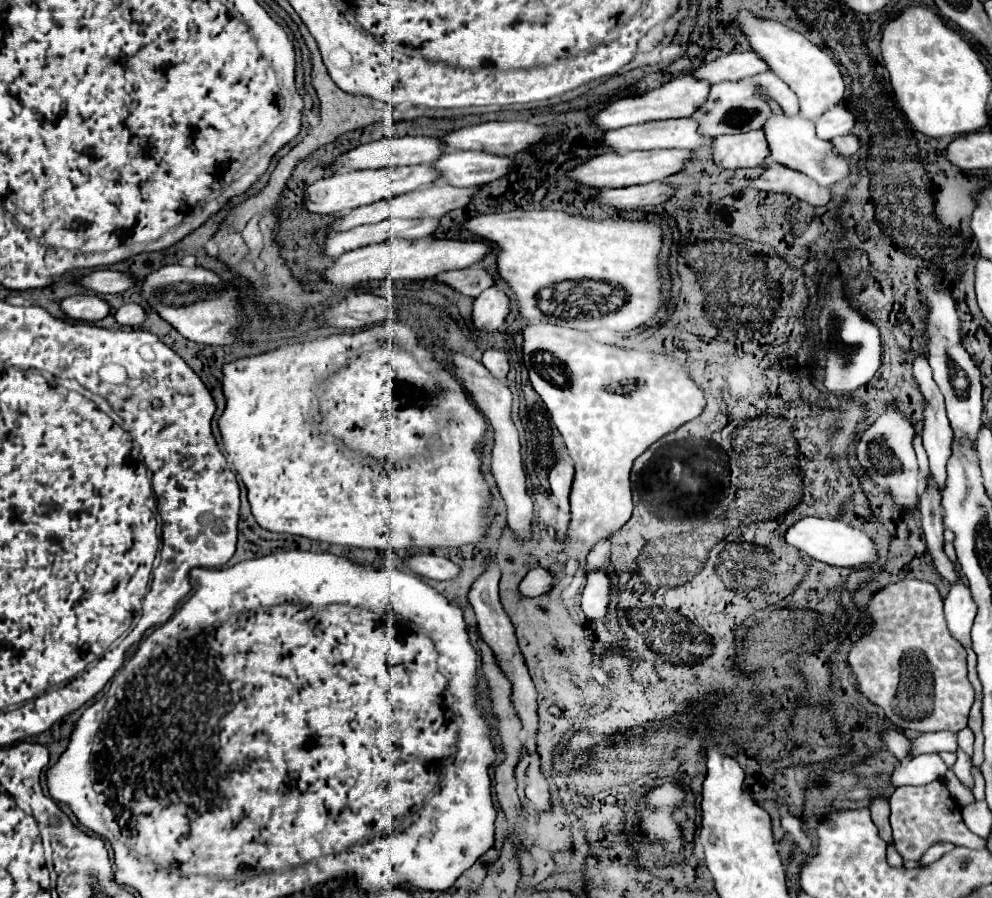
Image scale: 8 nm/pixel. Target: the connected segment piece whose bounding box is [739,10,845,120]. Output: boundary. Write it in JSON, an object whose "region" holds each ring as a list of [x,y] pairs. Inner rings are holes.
{"region":[[[747,10],[739,12],[739,24],[743,34],[747,36],[751,48],[767,60],[771,70],[791,86],[791,90],[797,94],[801,104],[801,116],[809,120],[817,120],[827,108],[837,106],[845,96],[845,80],[839,70],[839,66],[831,60],[829,54],[825,54],[821,48],[811,44],[803,34],[773,22],[773,20],[761,20],[753,16]]]}

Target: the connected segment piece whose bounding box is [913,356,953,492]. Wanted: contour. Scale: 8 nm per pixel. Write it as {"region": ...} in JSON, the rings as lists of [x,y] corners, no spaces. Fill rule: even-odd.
{"region":[[[919,356],[915,358],[913,362],[913,378],[917,380],[919,384],[919,390],[925,398],[925,428],[923,428],[923,448],[929,456],[929,464],[931,464],[931,474],[933,474],[933,480],[935,484],[939,486],[939,492],[943,492],[945,488],[945,480],[947,480],[947,462],[951,458],[951,442],[953,442],[953,432],[951,432],[951,426],[949,426],[949,418],[947,418],[947,412],[945,412],[945,402],[943,402],[943,394],[937,386],[937,382],[933,380],[933,374],[931,374],[931,366],[927,364],[925,356]]]}

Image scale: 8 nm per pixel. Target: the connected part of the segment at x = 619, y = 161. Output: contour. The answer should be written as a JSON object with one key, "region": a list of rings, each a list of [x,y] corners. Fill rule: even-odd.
{"region":[[[647,150],[647,152],[609,152],[609,154],[601,154],[595,156],[591,160],[587,160],[585,164],[579,164],[577,168],[569,170],[569,178],[587,186],[595,186],[595,188],[625,188],[625,186],[633,186],[633,184],[647,184],[647,182],[655,182],[655,180],[665,180],[677,172],[681,172],[685,168],[685,164],[693,160],[693,152],[691,150]]]}

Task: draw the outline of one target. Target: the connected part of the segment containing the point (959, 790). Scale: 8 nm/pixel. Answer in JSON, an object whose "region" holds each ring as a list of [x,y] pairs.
{"region":[[[953,772],[945,774],[945,784],[947,784],[953,800],[955,800],[959,806],[967,806],[967,804],[971,804],[971,802],[975,800],[973,794],[971,794],[971,790],[967,790],[967,788],[957,780],[957,776],[955,776]]]}

